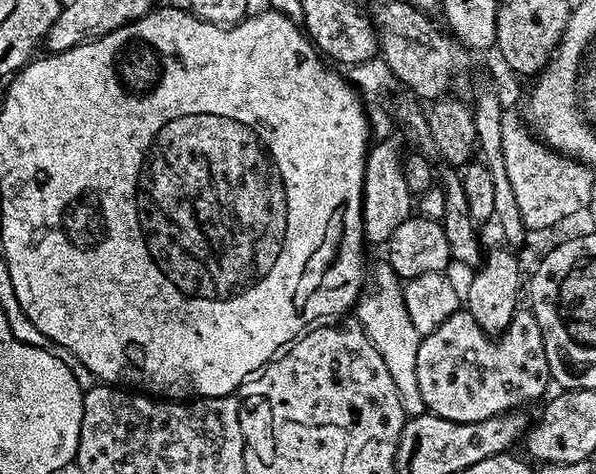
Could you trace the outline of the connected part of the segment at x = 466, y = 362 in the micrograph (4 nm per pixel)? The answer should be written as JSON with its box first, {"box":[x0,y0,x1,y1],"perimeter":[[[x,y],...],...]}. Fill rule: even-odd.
{"box":[416,311,552,423],"perimeter":[[[469,311],[452,314],[440,327],[422,338],[416,355],[416,379],[429,412],[449,421],[476,423],[521,410],[525,401],[547,396],[546,388],[551,388],[552,378],[540,323],[536,323],[533,312],[524,313],[520,317],[522,341],[506,335],[497,345],[494,342],[497,340],[482,330]],[[521,345],[522,361],[518,358]]]}

